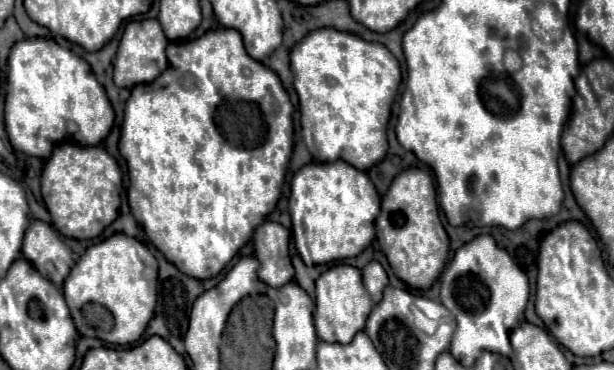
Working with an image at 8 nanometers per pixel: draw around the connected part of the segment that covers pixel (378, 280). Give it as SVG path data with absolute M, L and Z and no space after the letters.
M370 261L370 263L362 269L362 273L364 273L364 285L366 285L366 289L368 289L370 297L372 297L372 301L378 303L378 301L382 299L384 287L388 285L388 275L386 275L384 267L382 267L378 261Z

